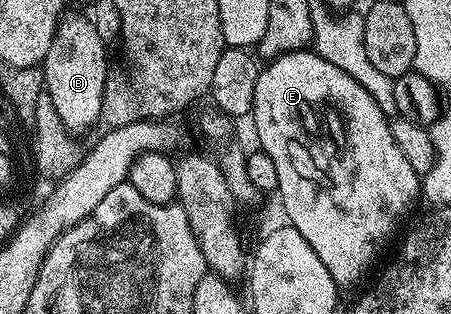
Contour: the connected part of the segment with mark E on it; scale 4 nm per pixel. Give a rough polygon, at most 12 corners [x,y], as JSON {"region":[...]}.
{"region":[[313,49],[259,70],[289,226],[356,286],[420,199],[364,85]]}

